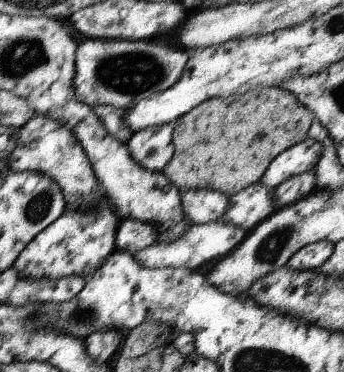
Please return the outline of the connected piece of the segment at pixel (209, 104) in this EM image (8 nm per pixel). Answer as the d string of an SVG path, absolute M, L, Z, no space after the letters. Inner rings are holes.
M282 87L257 88L228 98L211 98L173 122L175 151L162 171L180 192L188 189L212 189L231 197L247 186L260 182L270 163L281 152L306 140L311 123L314 121L311 110Z

